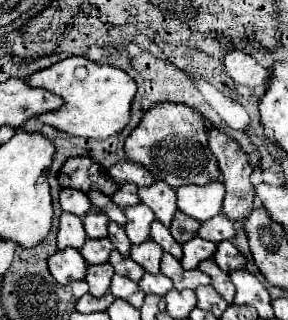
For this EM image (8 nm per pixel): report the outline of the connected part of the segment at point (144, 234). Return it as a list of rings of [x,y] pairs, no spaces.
[[[144,204],[138,206],[128,206],[124,210],[128,222],[124,226],[128,238],[132,244],[142,244],[146,240],[150,240],[150,224],[154,222],[154,212],[150,212],[150,208],[146,208]]]

